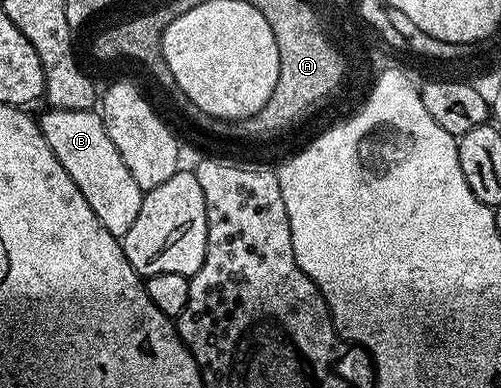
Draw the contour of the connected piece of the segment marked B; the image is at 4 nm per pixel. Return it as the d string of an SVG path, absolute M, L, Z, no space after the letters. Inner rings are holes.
M49 108L48 113L39 114L38 124L50 151L66 167L66 175L74 179L78 191L86 203L90 203L90 211L98 215L98 223L110 231L117 239L122 239L126 231L130 231L134 219L142 208L145 190L134 183L134 175L130 175L130 167L122 163L122 155L118 155L118 147L110 143L110 135L106 135L104 118L96 111L62 111Z

